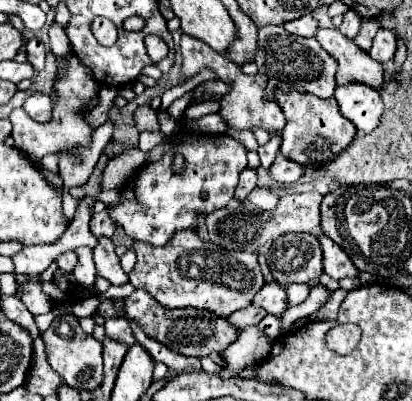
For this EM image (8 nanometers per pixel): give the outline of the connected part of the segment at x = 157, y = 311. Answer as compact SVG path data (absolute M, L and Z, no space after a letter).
M135 290L131 296L127 296L123 300L123 310L125 310L125 320L133 320L139 324L139 328L153 340L161 342L163 346L167 346L171 352L183 354L183 356L209 356L209 354L217 354L223 352L239 334L237 328L233 328L231 324L227 324L225 318L213 316L213 312L197 312L193 308L179 308L177 312L169 310L169 308L161 308L161 304L157 304L157 300L153 300L153 296L149 296L149 292L145 290Z

